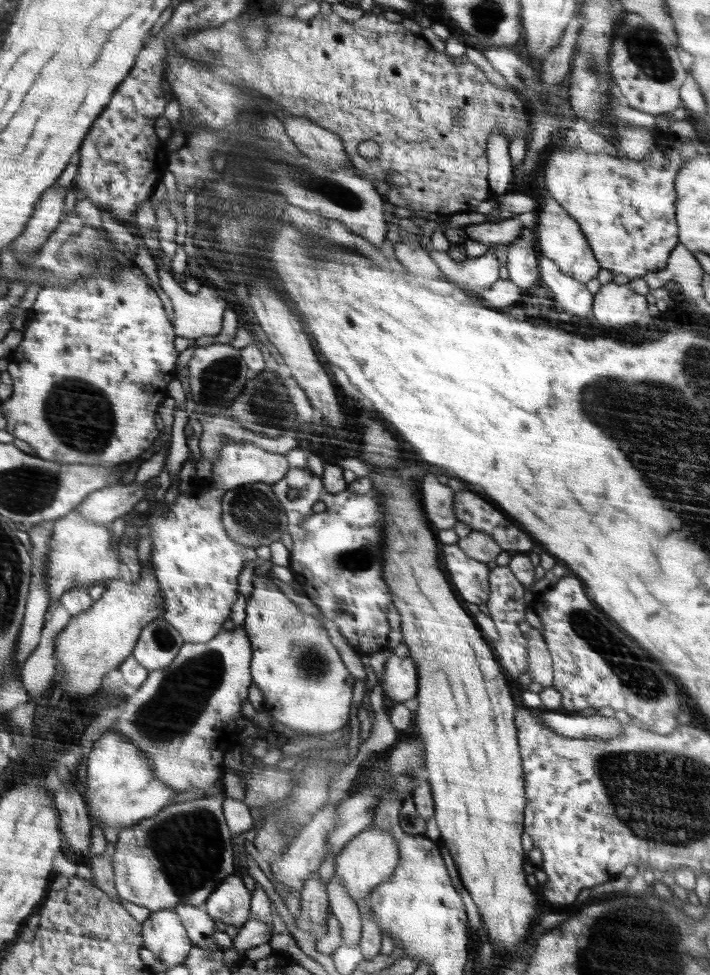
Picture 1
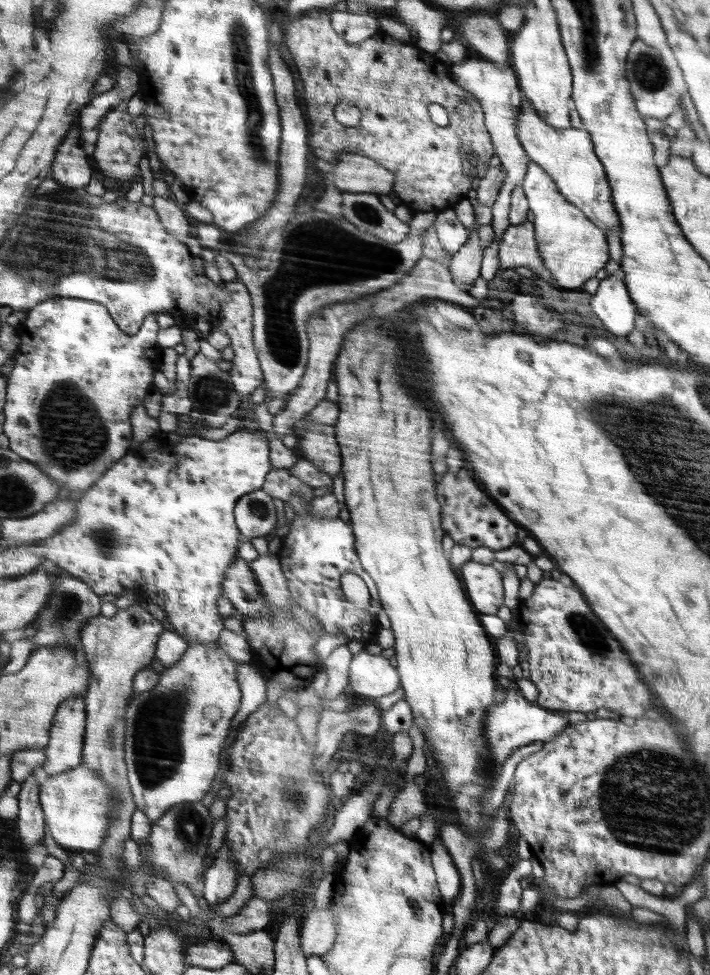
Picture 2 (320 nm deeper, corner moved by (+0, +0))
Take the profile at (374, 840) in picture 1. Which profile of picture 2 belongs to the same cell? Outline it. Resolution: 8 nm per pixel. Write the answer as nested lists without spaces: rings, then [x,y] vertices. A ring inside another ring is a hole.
[[[331,901],[329,906],[324,909],[317,910],[314,908],[312,911],[304,914],[303,929],[301,930],[301,949],[304,956],[322,956],[325,952],[328,952],[336,942],[337,928],[333,912],[331,911],[333,906],[334,904]]]

